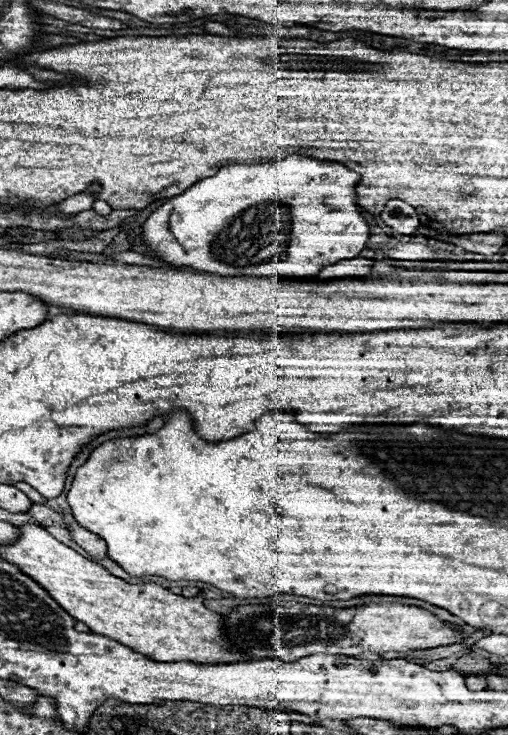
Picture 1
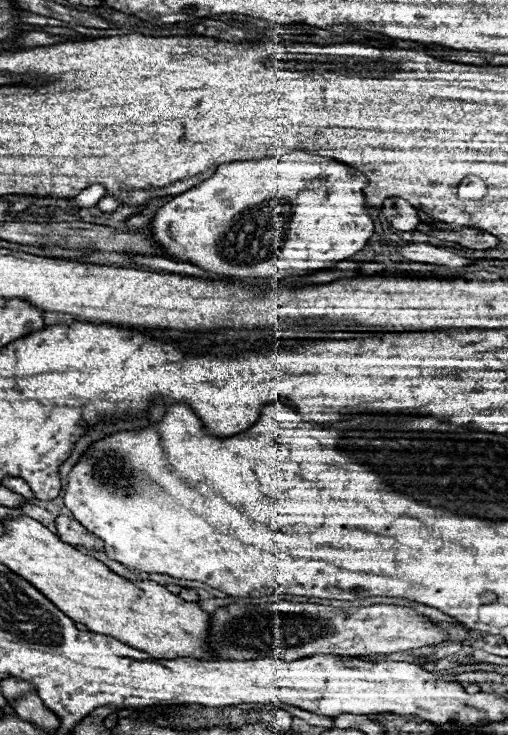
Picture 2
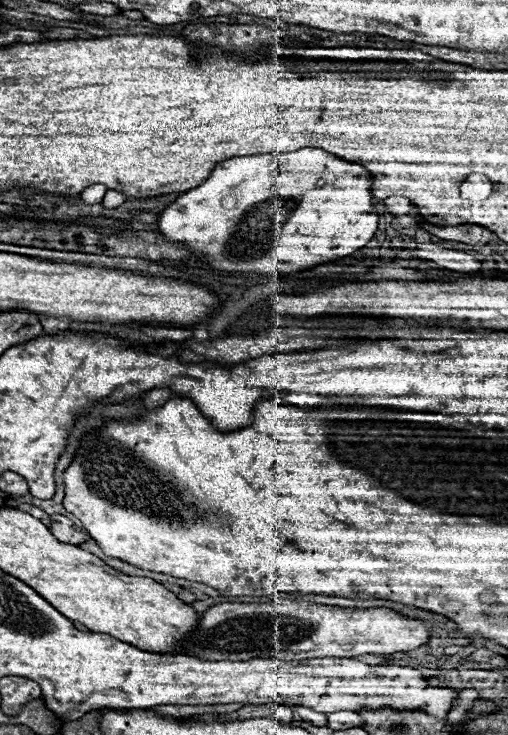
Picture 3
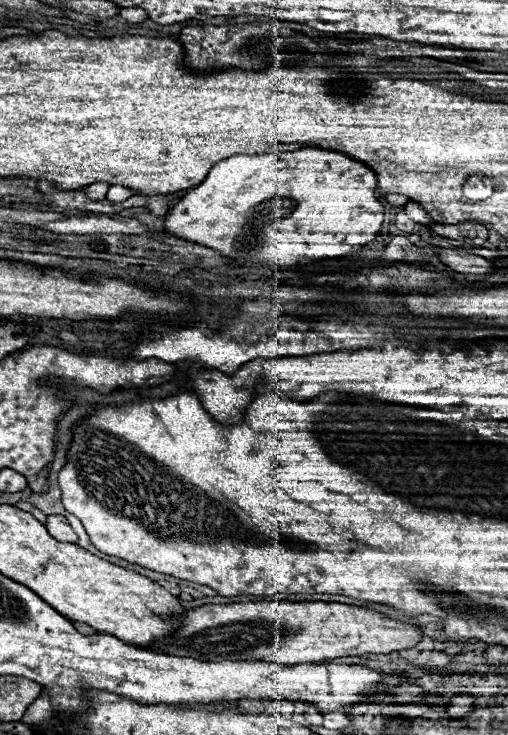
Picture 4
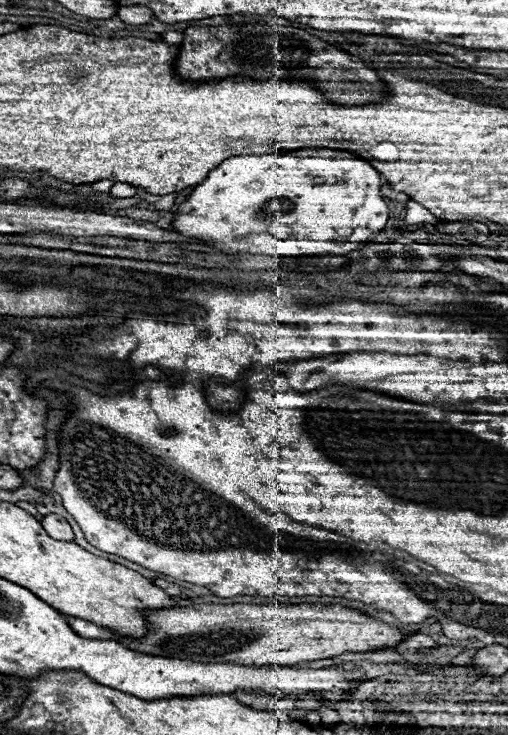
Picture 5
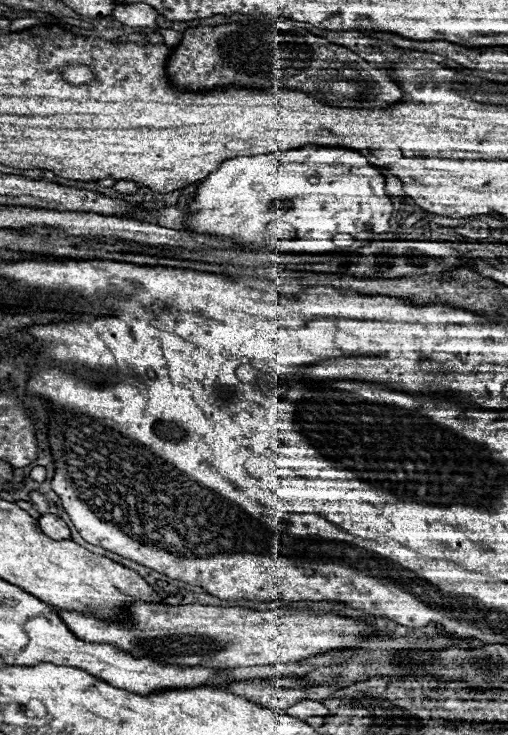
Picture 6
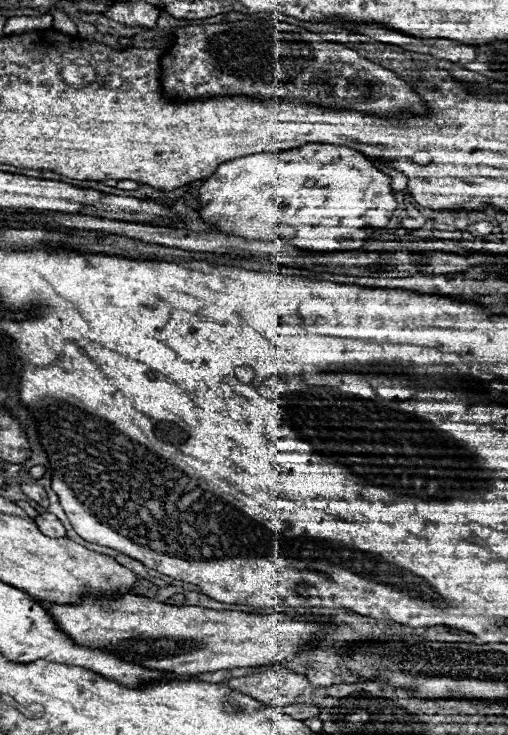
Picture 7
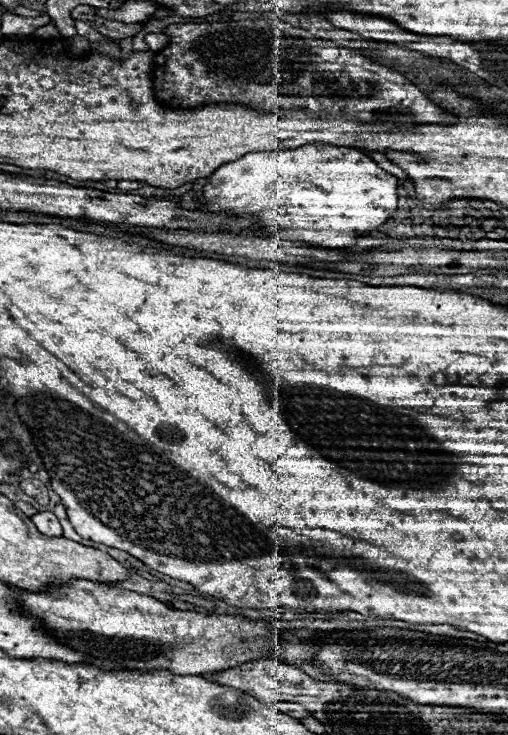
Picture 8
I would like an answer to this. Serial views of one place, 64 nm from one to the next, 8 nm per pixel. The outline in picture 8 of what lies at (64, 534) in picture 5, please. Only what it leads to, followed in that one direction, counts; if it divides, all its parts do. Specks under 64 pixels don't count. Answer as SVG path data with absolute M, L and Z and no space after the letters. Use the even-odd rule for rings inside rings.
M38 512L38 514L32 516L32 522L40 530L40 534L46 534L46 536L62 536L62 526L60 526L58 518L52 512Z

